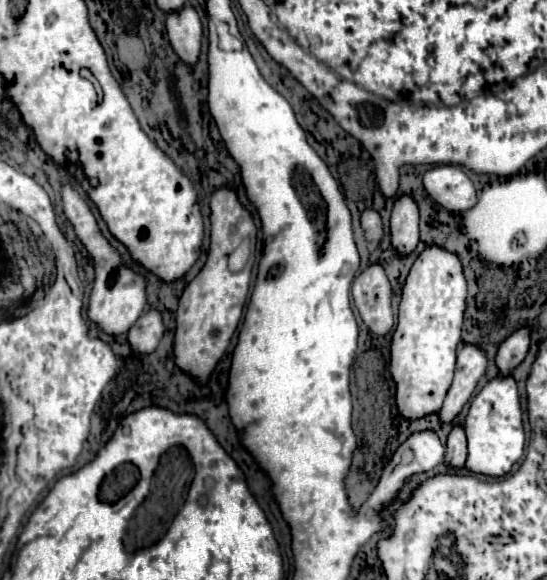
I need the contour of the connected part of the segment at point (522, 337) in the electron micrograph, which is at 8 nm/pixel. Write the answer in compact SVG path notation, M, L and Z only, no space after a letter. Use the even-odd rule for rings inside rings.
M519 328L515 330L499 348L497 352L497 366L503 374L509 374L517 364L523 362L531 348L531 330L529 328Z

